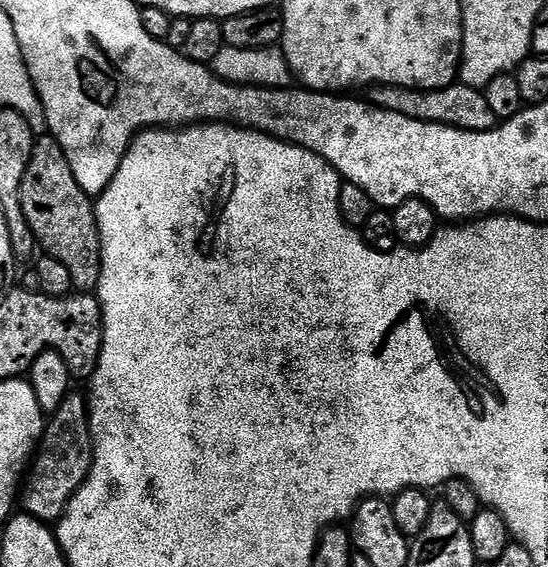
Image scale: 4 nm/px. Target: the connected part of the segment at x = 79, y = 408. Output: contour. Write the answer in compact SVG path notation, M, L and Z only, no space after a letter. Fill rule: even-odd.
M68 393L67 398L61 400L61 408L57 408L57 412L46 419L43 436L39 439L29 473L21 486L22 509L33 515L38 522L58 523L69 500L78 492L87 473L91 471L95 447L91 437L89 402L84 395L82 398L75 393Z

